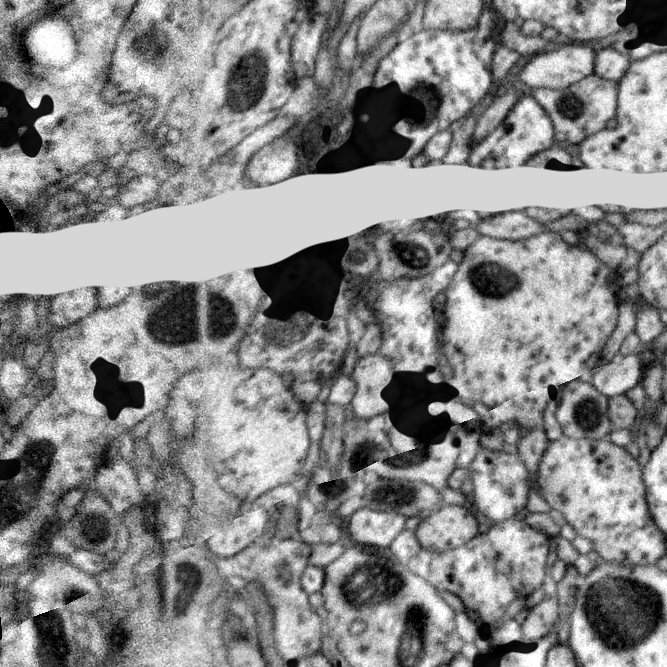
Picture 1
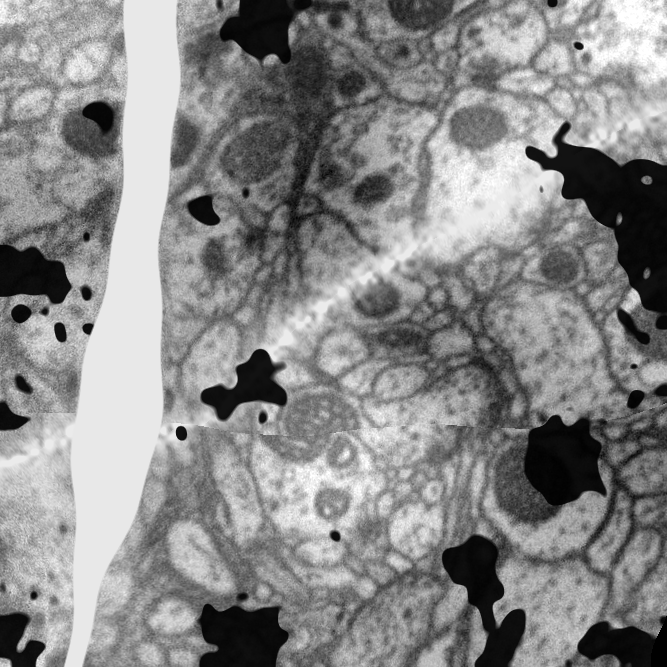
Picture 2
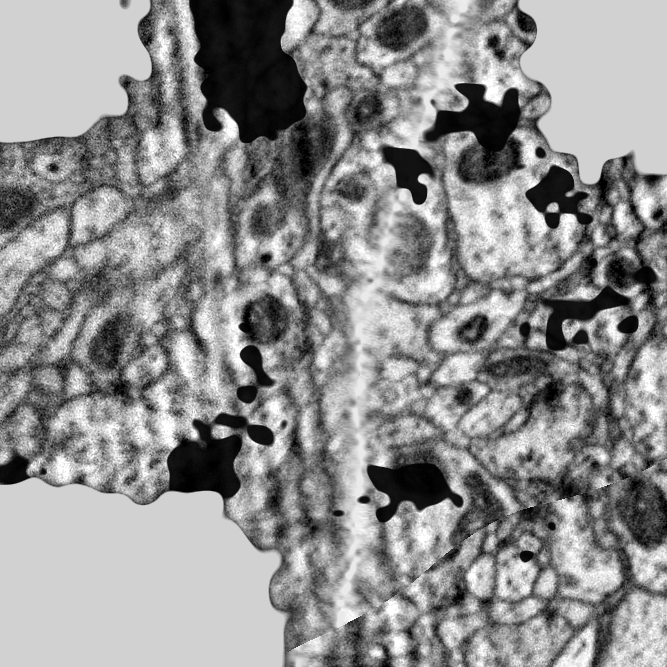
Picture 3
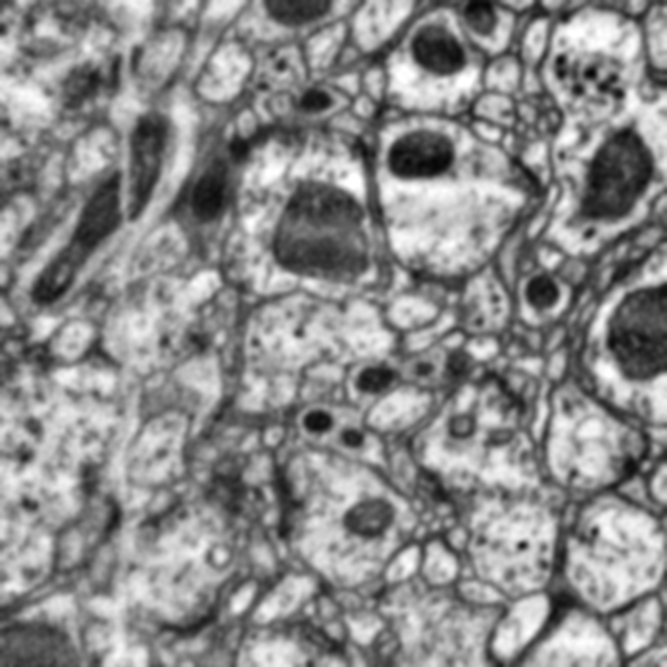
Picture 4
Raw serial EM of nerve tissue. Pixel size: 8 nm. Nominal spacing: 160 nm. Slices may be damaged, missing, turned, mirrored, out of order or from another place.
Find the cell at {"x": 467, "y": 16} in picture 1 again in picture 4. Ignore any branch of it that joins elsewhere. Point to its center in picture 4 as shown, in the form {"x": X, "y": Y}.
{"x": 388, "y": 7}

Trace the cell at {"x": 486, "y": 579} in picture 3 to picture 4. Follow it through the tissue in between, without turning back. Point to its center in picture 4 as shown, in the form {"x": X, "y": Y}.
{"x": 405, "y": 565}

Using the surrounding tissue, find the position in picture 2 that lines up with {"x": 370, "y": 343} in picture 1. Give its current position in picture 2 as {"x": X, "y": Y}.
{"x": 336, "y": 191}

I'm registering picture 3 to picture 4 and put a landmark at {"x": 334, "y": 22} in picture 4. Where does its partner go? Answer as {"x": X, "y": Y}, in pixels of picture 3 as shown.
{"x": 391, "y": 6}

